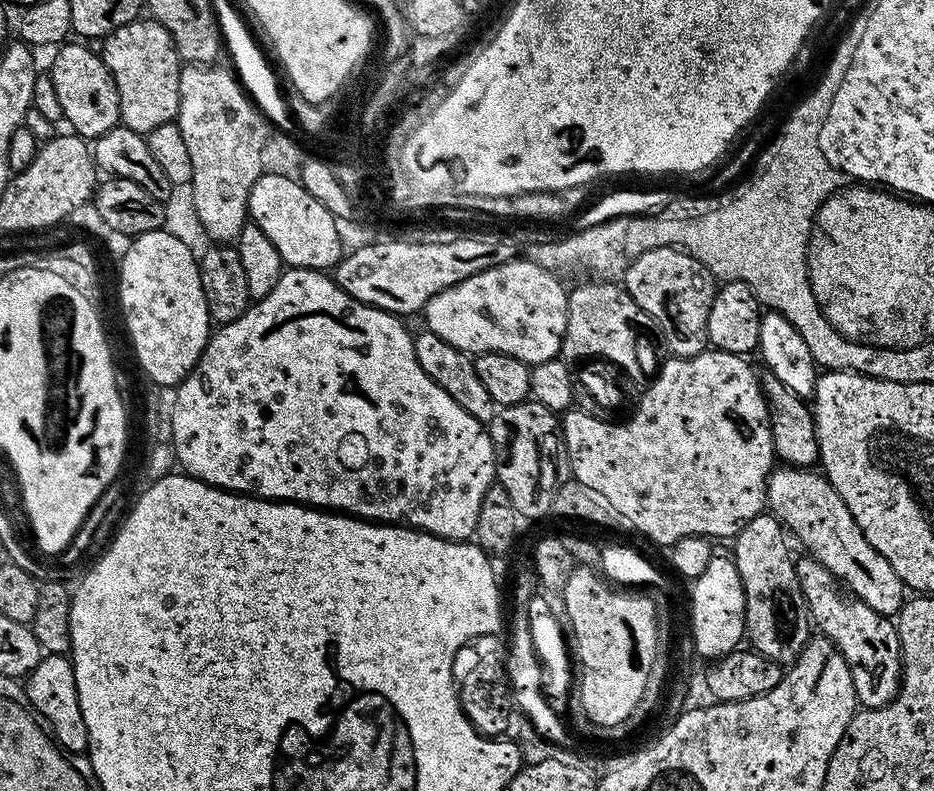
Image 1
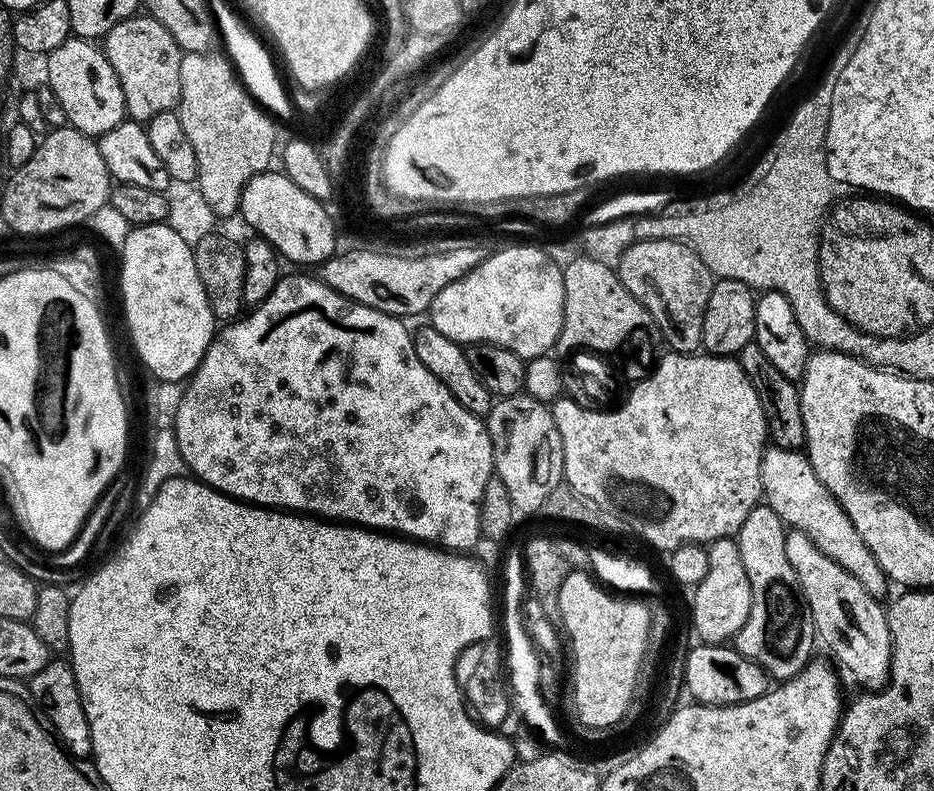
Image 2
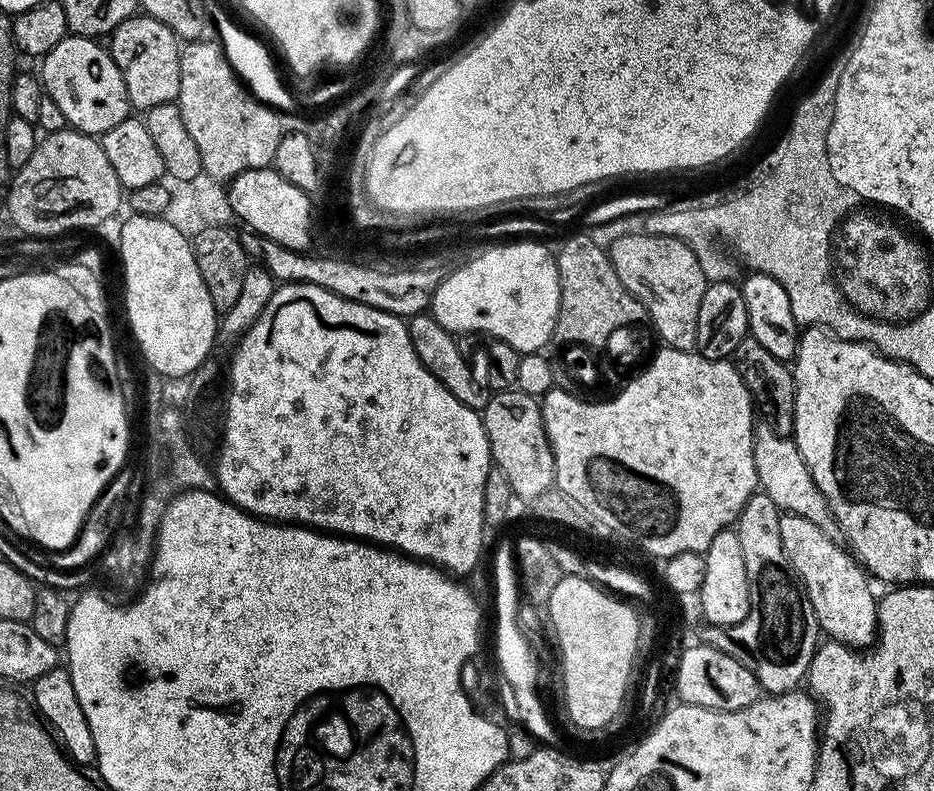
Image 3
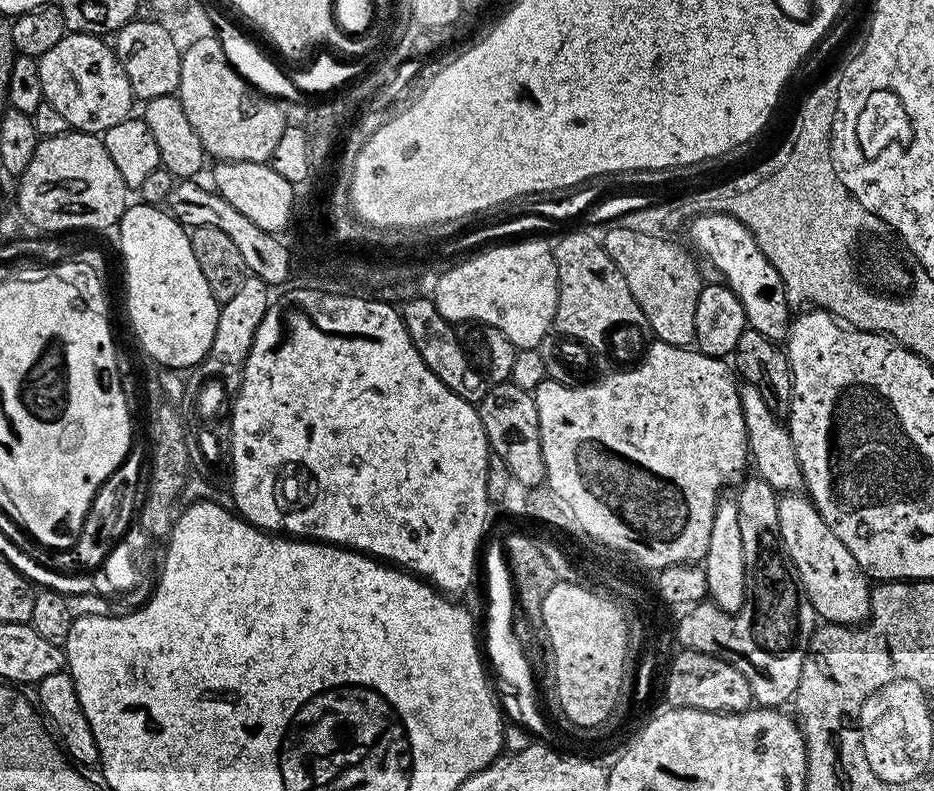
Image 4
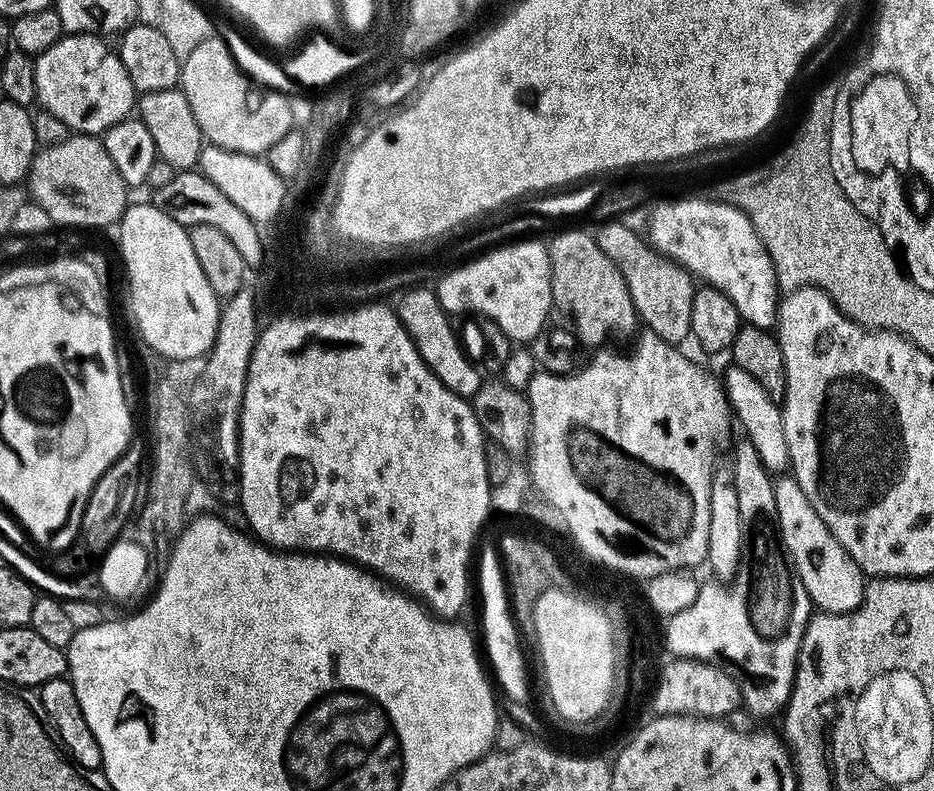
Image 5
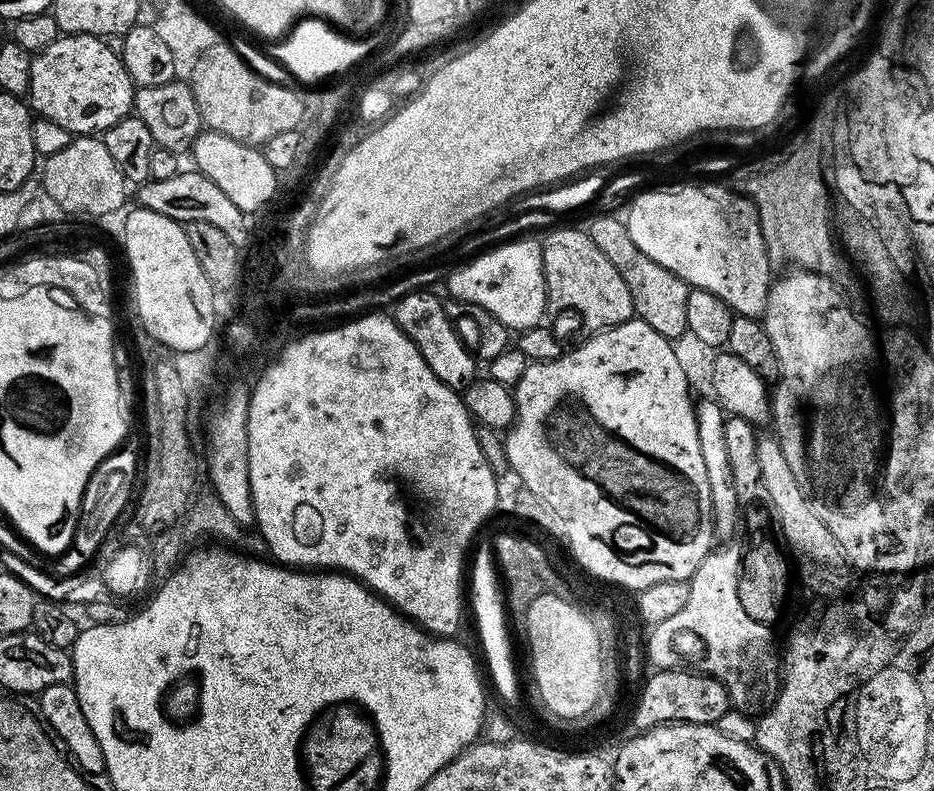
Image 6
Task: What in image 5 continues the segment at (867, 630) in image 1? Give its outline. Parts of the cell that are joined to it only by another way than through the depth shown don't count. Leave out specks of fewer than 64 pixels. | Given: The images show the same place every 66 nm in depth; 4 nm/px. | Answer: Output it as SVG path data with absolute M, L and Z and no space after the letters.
M784 474L774 483L774 502L778 502L778 522L784 548L796 568L806 594L819 611L830 614L846 614L859 608L864 600L866 573L850 558L850 554L838 542L834 534L818 518L818 510L810 506L810 498L802 494L798 482L791 474Z

